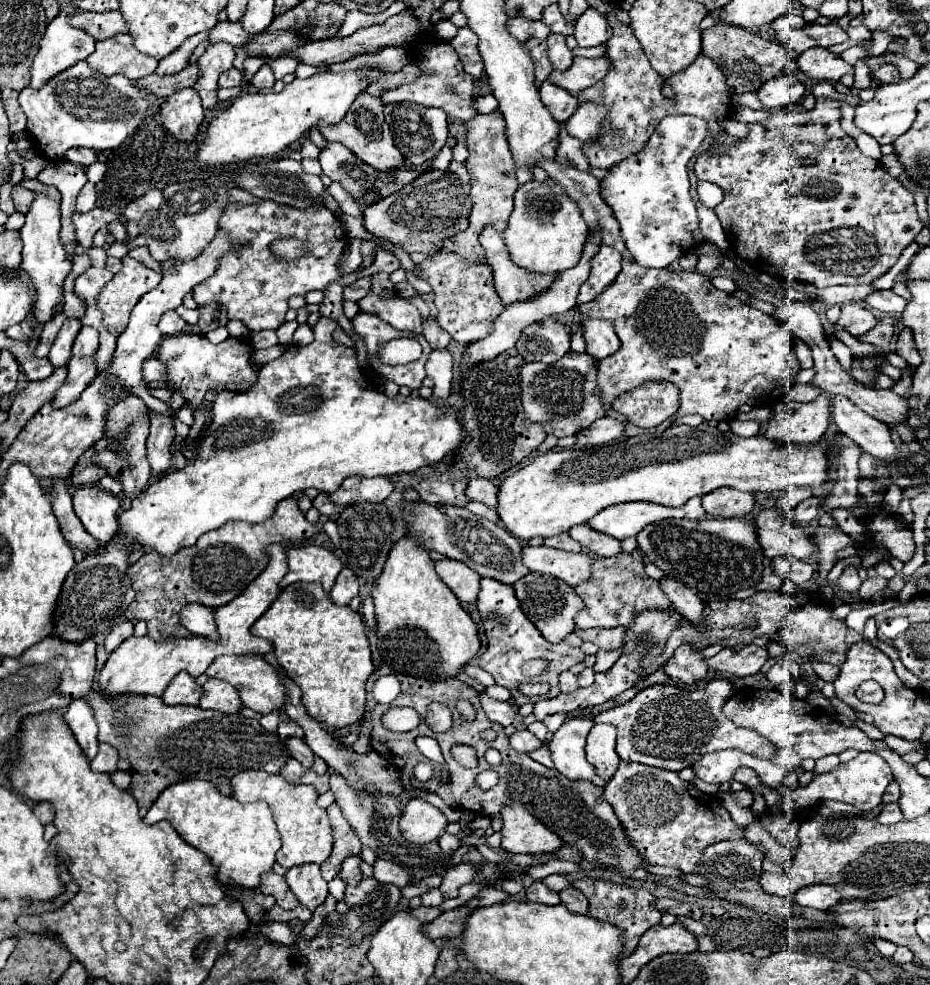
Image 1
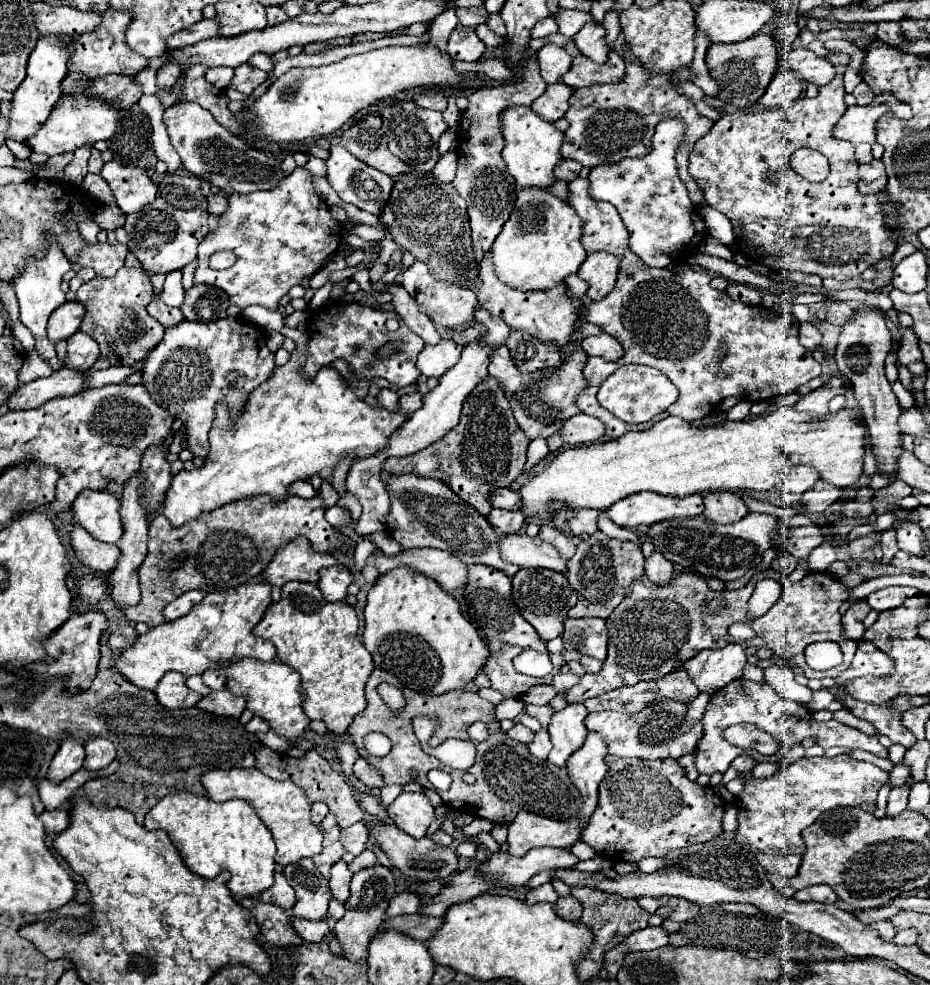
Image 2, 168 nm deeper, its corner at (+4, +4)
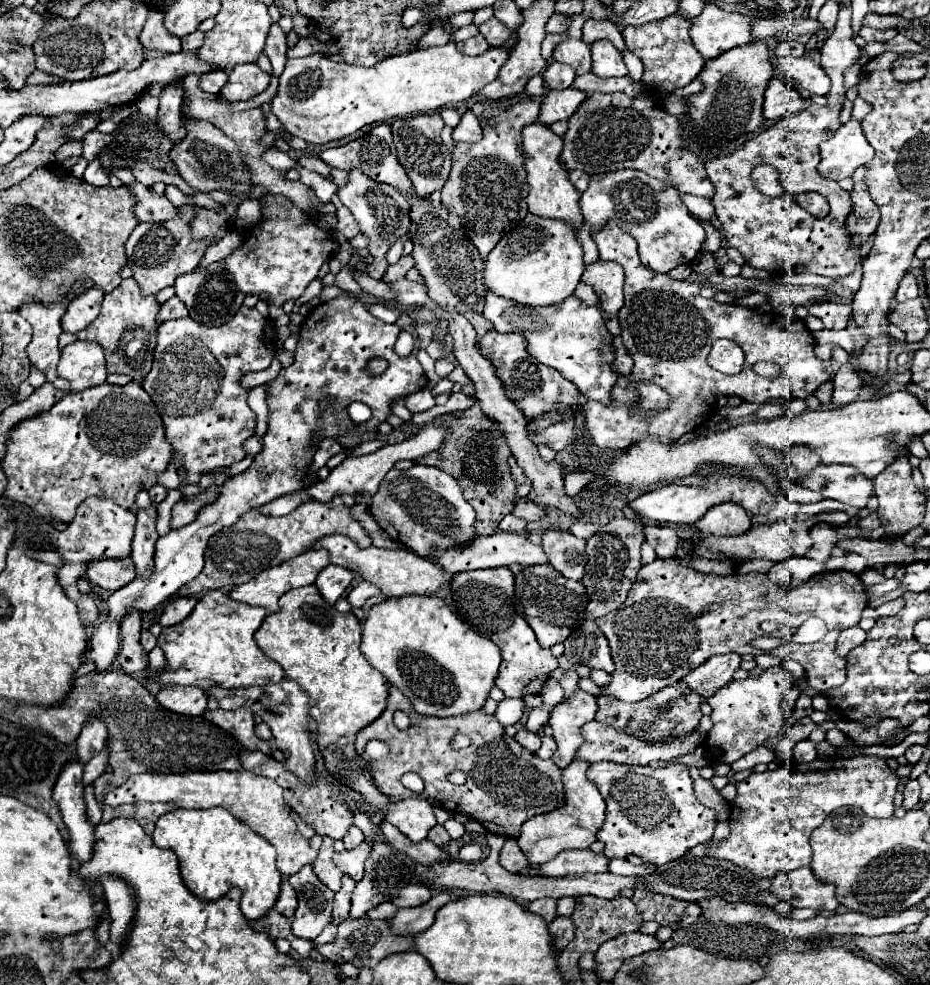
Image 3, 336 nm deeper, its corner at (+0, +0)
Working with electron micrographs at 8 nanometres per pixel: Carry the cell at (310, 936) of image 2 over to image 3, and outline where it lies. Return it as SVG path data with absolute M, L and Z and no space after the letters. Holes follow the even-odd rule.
M348 917L346 921L342 921L338 925L338 933L336 933L336 939L328 945L320 945L316 947L326 959L342 965L342 963L352 963L356 965L358 969L362 967L368 967L368 969L374 969L384 957L390 957L394 953L404 953L404 951L410 951L412 949L412 937L396 937L390 933L390 927L386 921L374 921L374 919L368 919L368 917L362 917L362 919L352 919Z

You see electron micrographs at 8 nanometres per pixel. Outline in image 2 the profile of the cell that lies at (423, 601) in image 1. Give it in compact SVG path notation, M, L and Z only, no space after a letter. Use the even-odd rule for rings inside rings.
M404 565L392 569L386 575L380 575L372 589L368 591L368 603L364 609L364 647L372 653L372 659L378 667L396 675L402 685L420 691L424 695L440 695L452 689L464 687L472 681L488 659L488 647L480 639L478 631L468 623L460 611L458 601L440 589L436 581L422 573L414 573Z

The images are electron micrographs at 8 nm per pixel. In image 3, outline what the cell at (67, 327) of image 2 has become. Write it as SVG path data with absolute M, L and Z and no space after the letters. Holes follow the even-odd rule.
M90 287L70 301L66 315L62 317L62 329L68 333L78 333L86 329L100 313L100 303L104 299L104 291L98 287Z

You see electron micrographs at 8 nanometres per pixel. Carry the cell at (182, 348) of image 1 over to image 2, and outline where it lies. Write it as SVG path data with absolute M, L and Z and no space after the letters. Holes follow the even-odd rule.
M226 317L210 325L182 321L180 325L168 327L164 333L164 339L144 359L144 365L142 365L144 387L154 397L156 403L160 403L174 417L184 421L184 427L188 429L188 449L196 457L204 459L208 455L208 431L214 421L214 405L218 401L224 401L230 405L230 411L236 415L242 411L248 399L248 393L270 377L274 369L274 353L270 353L264 339L266 339L266 333L256 325L252 327L252 323L244 319Z

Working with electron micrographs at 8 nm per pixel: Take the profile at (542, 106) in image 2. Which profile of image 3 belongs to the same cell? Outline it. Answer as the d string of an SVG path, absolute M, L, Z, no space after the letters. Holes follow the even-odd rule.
M564 89L564 91L548 91L548 95L542 101L540 107L540 123L552 125L554 121L568 119L576 113L578 105L586 99L588 95L582 93L580 89Z

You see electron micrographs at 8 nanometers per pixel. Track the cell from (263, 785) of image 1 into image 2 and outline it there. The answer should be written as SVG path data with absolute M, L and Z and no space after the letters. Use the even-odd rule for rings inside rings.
M214 769L206 773L206 777L200 779L206 795L214 801L226 801L226 799L246 799L256 809L258 817L266 823L266 827L272 831L276 841L276 863L286 867L290 863L296 863L304 857L314 857L322 851L322 833L318 825L310 821L310 799L304 795L304 789L294 785L292 781L276 781L264 775L260 769Z

